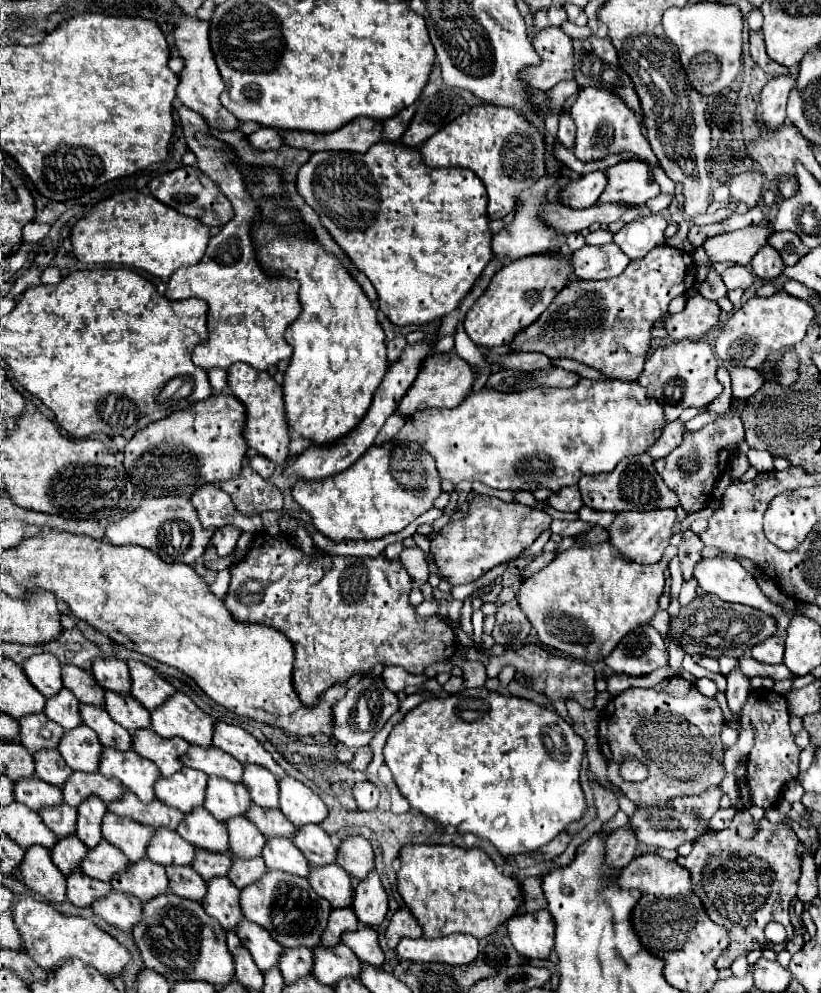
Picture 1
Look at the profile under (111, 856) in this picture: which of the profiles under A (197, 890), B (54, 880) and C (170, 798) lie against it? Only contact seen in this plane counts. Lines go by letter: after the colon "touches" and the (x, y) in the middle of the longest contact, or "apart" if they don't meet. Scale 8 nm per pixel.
A: apart
B: apart
C: apart

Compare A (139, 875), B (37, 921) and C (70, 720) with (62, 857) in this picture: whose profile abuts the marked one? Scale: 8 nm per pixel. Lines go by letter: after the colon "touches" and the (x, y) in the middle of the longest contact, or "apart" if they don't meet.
A: apart
B: apart
C: apart

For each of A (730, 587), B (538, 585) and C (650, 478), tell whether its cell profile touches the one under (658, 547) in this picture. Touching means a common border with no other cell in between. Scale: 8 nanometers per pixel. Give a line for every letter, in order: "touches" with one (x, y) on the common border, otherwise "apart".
A: apart
B: touches (635, 561)
C: touches (645, 510)

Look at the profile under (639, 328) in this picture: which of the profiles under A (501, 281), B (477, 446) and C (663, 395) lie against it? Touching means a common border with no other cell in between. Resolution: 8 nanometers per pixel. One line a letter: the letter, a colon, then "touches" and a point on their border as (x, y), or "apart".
A: touches (542, 312)
B: touches (623, 379)
C: touches (643, 366)

